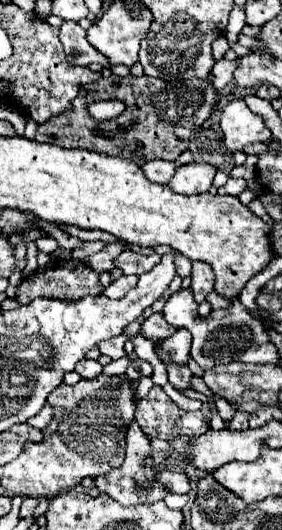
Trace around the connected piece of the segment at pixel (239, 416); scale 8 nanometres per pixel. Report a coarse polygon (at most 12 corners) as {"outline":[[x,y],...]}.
{"outline":[[235,412],[229,430],[249,428],[251,414]]}

